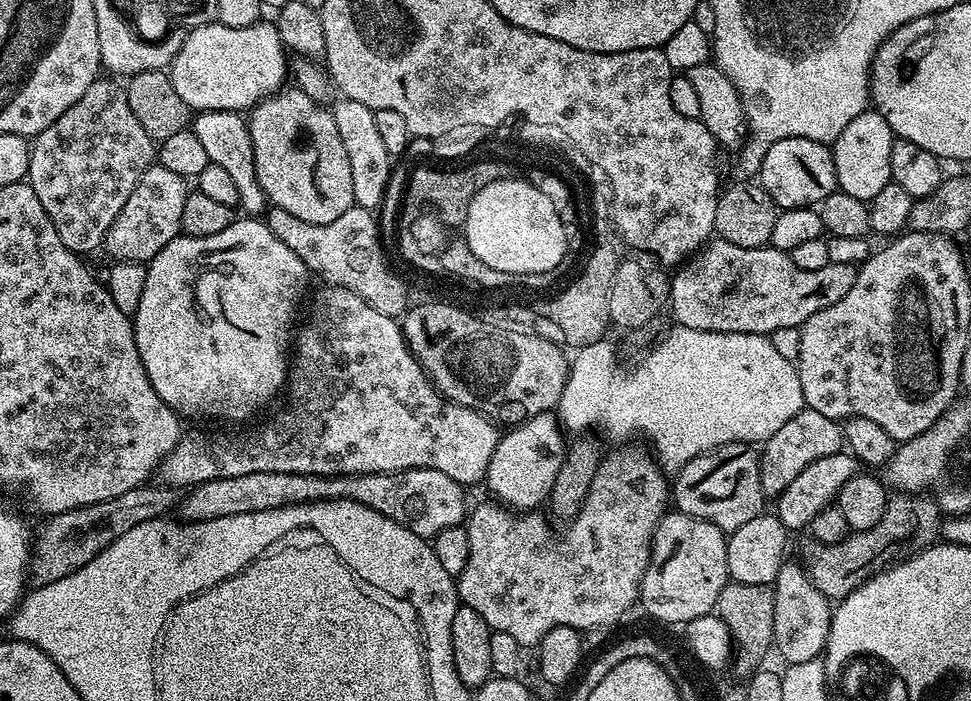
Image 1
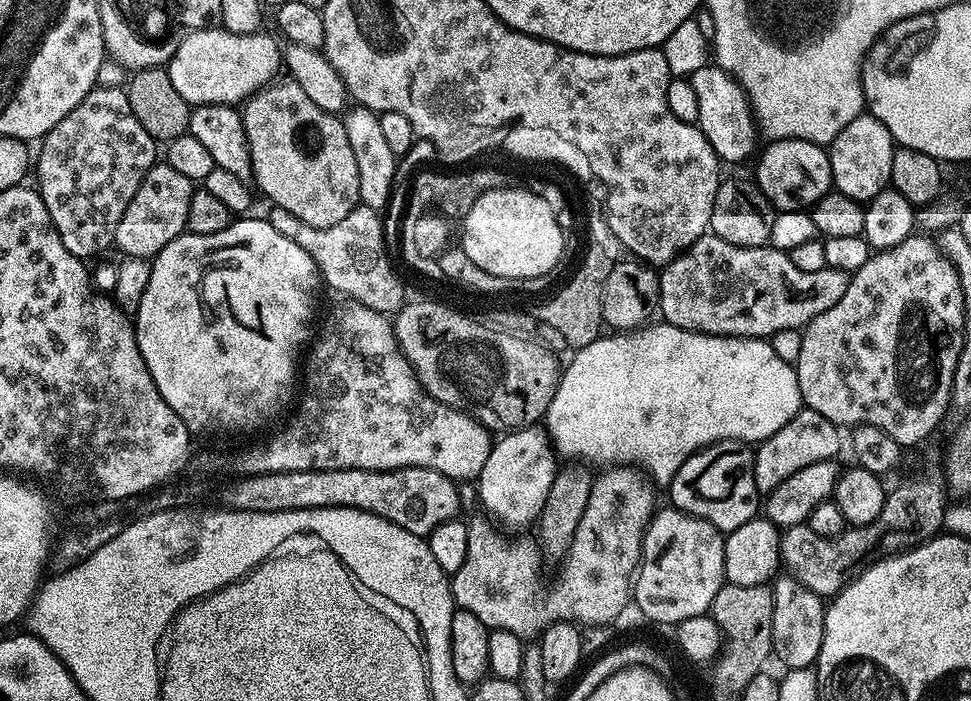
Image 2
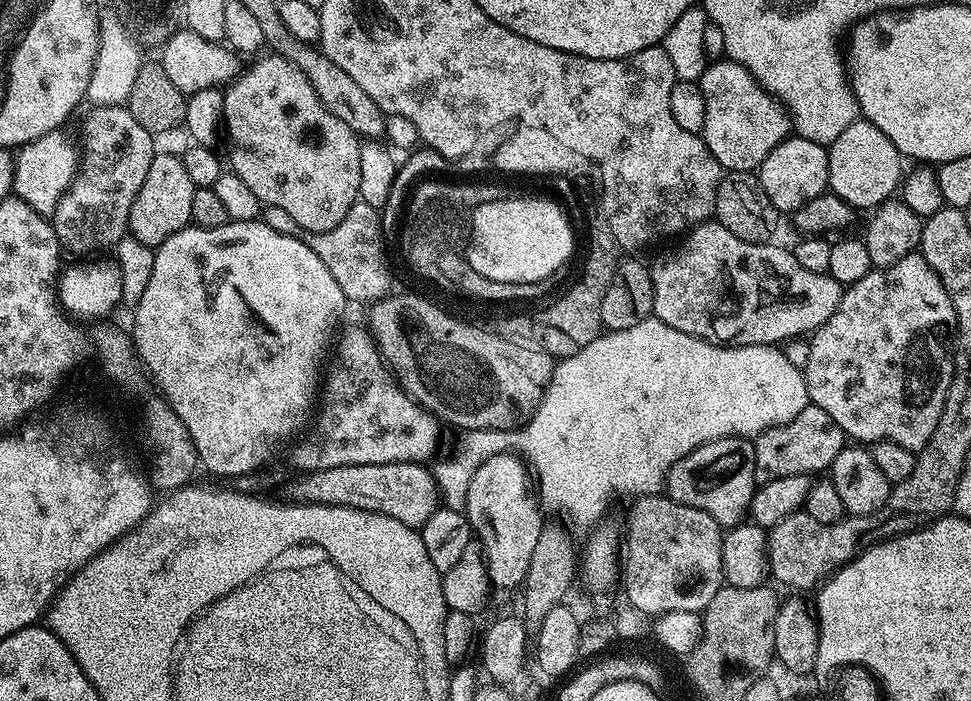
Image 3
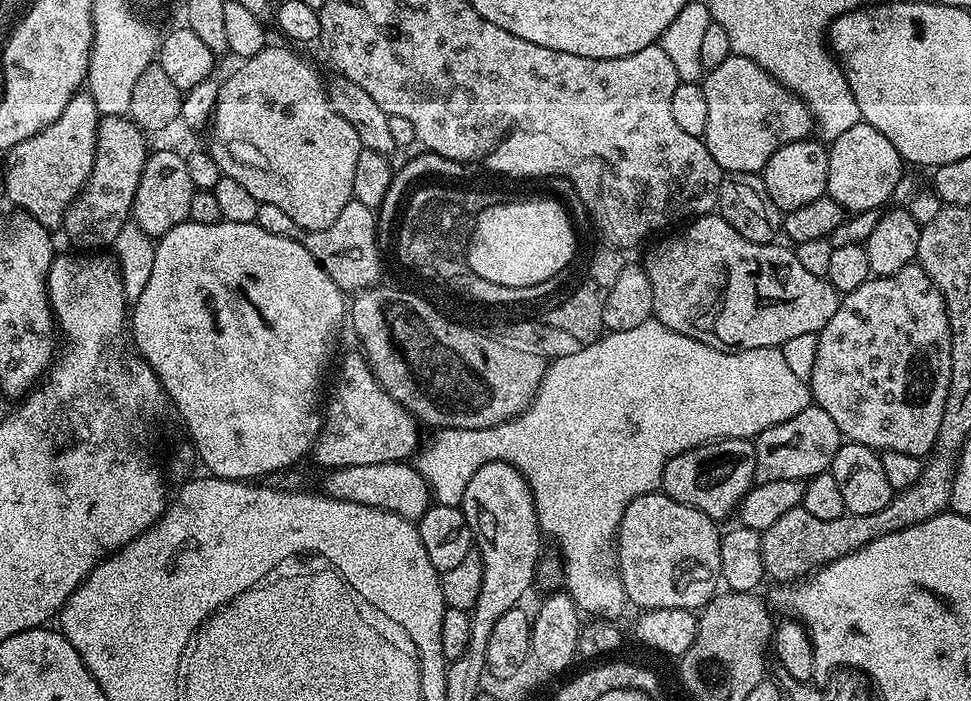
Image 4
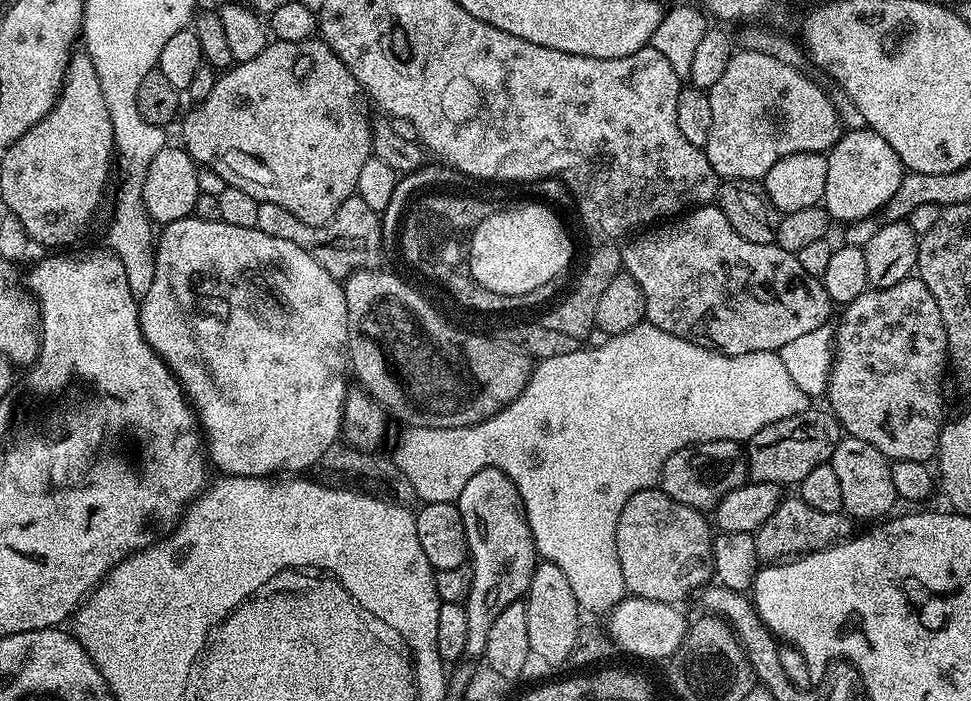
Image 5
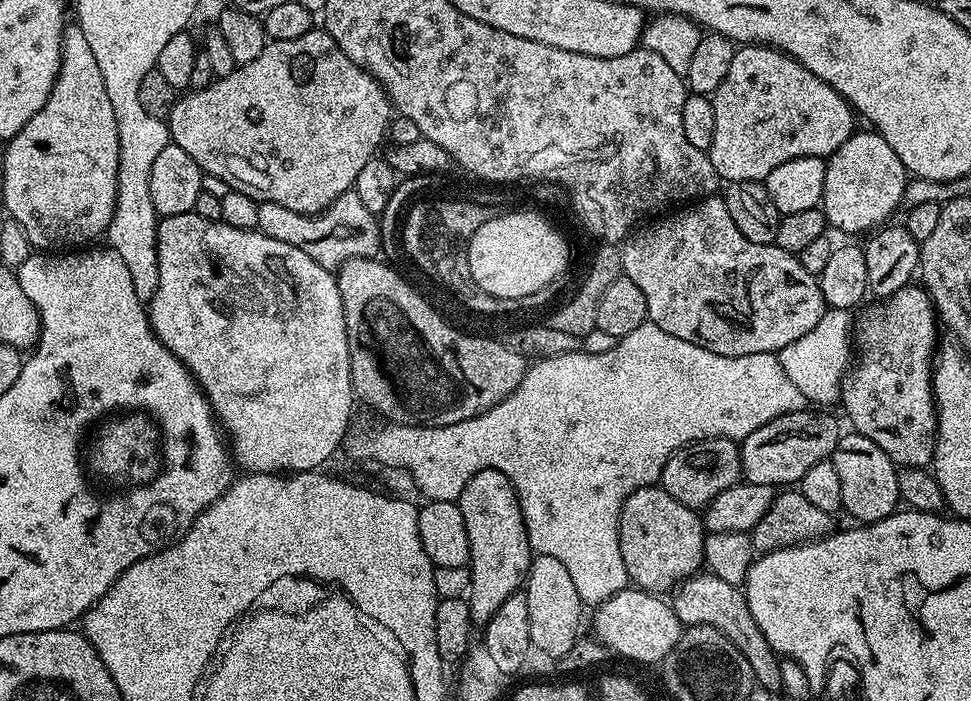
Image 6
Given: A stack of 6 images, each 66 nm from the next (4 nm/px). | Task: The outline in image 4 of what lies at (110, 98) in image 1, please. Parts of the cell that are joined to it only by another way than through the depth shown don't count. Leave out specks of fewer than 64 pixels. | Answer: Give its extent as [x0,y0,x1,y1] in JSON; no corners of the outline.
[62,114,150,250]

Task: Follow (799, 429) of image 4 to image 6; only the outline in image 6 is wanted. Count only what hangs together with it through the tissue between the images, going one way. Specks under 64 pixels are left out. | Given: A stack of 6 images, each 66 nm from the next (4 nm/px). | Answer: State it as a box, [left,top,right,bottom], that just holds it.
[740,410,842,485]

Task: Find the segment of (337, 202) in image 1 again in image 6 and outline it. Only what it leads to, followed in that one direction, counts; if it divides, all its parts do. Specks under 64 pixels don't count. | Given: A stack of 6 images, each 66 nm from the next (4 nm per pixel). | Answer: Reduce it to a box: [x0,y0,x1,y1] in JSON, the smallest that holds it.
[166,26,393,216]

